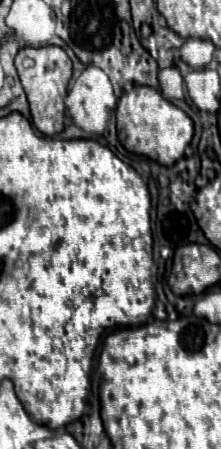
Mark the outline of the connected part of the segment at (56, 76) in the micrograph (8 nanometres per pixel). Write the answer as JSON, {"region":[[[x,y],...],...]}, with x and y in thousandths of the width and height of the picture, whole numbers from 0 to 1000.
{"region":[[[109,105],[72,122],[72,154],[90,185],[118,203],[127,229],[136,229],[136,252],[145,252],[145,274],[163,287],[217,305],[262,301],[290,287],[290,216],[308,203],[308,180],[326,171],[326,140],[281,105]]]}

